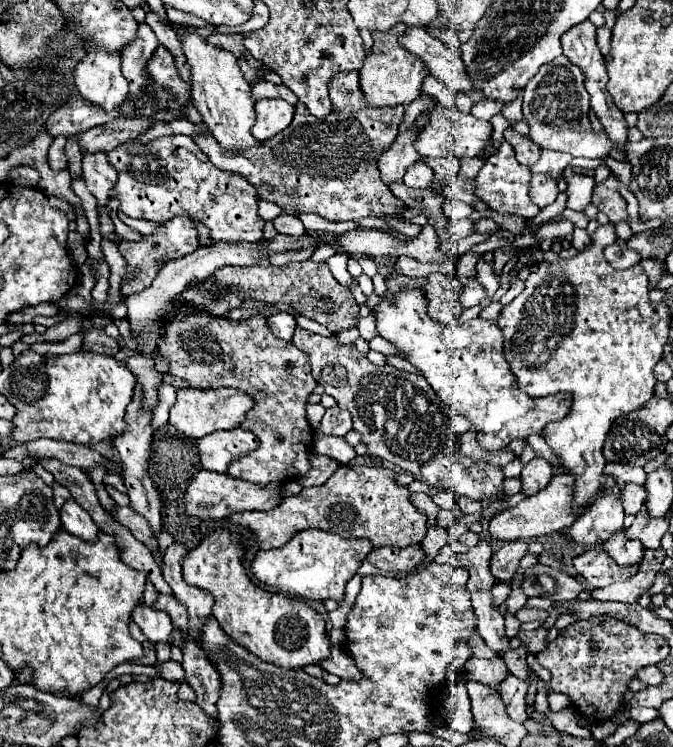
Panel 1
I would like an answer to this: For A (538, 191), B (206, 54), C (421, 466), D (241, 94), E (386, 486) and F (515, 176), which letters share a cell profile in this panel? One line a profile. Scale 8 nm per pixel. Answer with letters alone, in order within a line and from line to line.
A
B D
C
E
F

